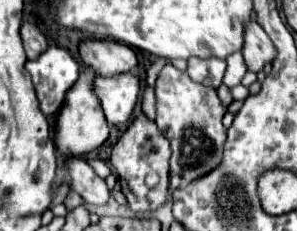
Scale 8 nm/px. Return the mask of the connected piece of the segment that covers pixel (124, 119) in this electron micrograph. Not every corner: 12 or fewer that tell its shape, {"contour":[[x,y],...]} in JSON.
{"contour":[[96,77],[94,89],[110,125],[130,121],[138,77]]}

